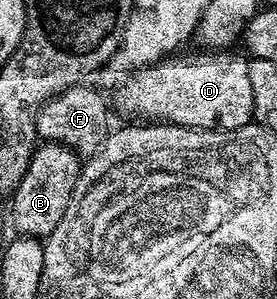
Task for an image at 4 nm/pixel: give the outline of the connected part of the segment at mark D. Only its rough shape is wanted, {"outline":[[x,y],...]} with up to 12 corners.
{"outline":[[159,60],[114,92],[127,121],[199,131],[255,118],[249,62]]}

